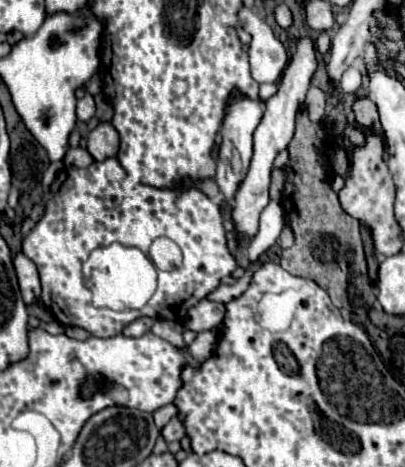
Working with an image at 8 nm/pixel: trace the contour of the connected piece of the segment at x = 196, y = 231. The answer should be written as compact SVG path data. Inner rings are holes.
M118 158L92 162L88 168L70 166L60 170L56 180L50 184L50 188L42 196L44 216L36 222L36 226L30 230L30 234L24 238L24 244L22 244L22 252L38 268L40 282L42 282L42 296L40 296L42 304L52 312L52 316L62 326L80 326L98 338L120 334L124 326L128 326L132 320L140 316L148 316L154 320L184 322L188 316L188 308L204 300L210 292L214 292L220 286L222 276L230 276L238 268L236 258L232 256L226 244L226 230L222 224L220 206L212 202L204 192L196 188L186 188L182 184L176 184L174 188L154 188L154 186L124 188L124 178L126 178L126 170L118 162ZM160 236L166 236L180 246L184 254L184 264L168 272L158 270L158 290L154 292L150 302L142 310L126 310L126 312L94 308L90 288L78 278L78 268L82 268L82 262L88 260L88 254L112 242L136 244L136 248L140 248L142 252L148 252L152 240Z

